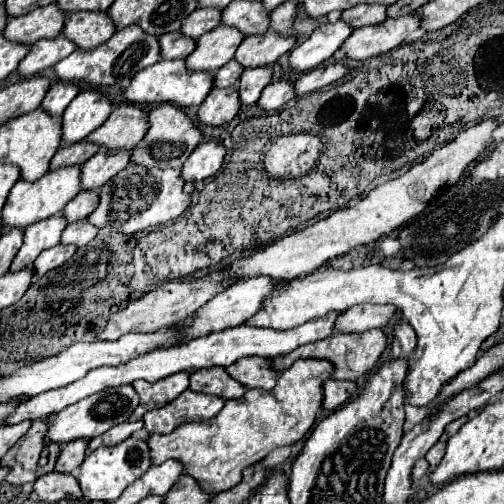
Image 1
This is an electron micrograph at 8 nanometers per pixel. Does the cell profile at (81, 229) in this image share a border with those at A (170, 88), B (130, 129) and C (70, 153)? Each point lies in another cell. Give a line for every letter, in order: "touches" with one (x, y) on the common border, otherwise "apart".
A: apart
B: apart
C: apart

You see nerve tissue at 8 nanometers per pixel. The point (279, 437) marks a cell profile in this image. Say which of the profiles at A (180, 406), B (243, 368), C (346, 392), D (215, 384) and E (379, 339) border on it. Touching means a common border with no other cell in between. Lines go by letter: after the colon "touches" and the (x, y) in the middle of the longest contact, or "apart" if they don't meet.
A: touches (191, 421)
B: touches (266, 389)
C: touches (323, 391)
D: touches (236, 398)
E: touches (313, 357)

